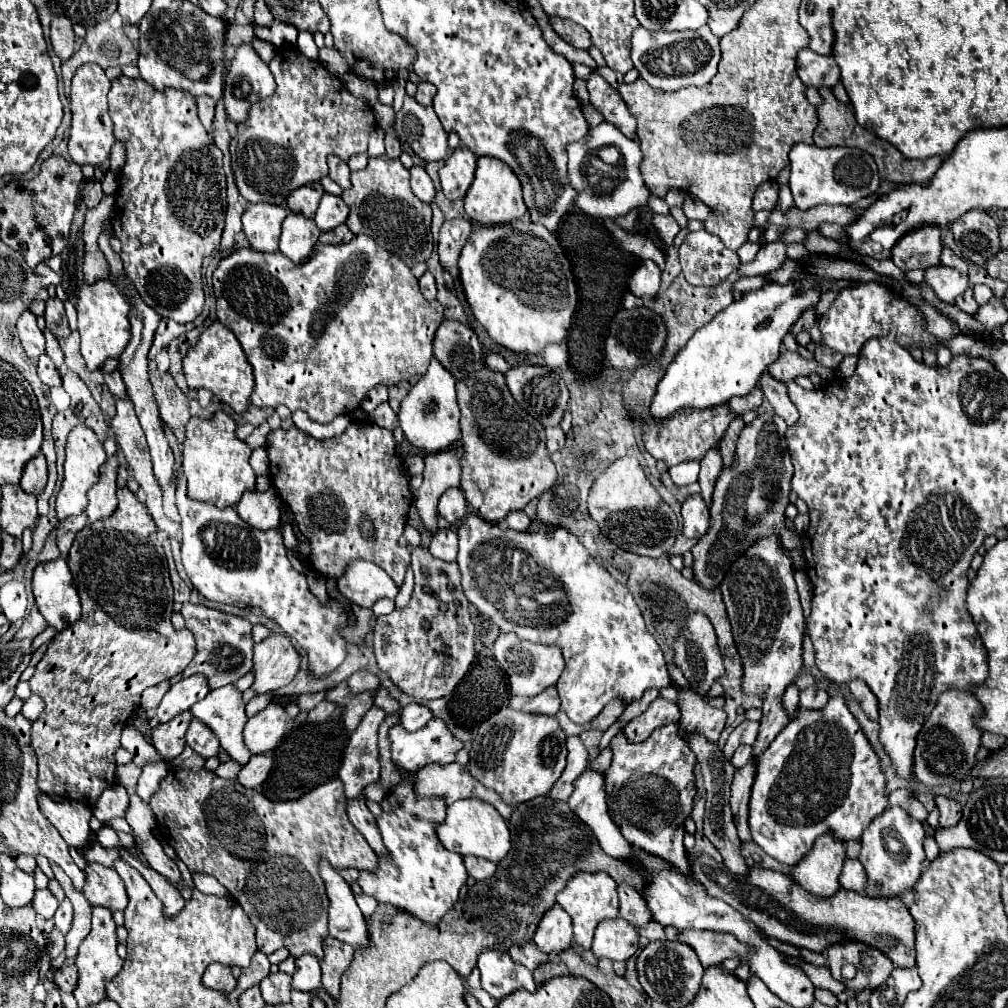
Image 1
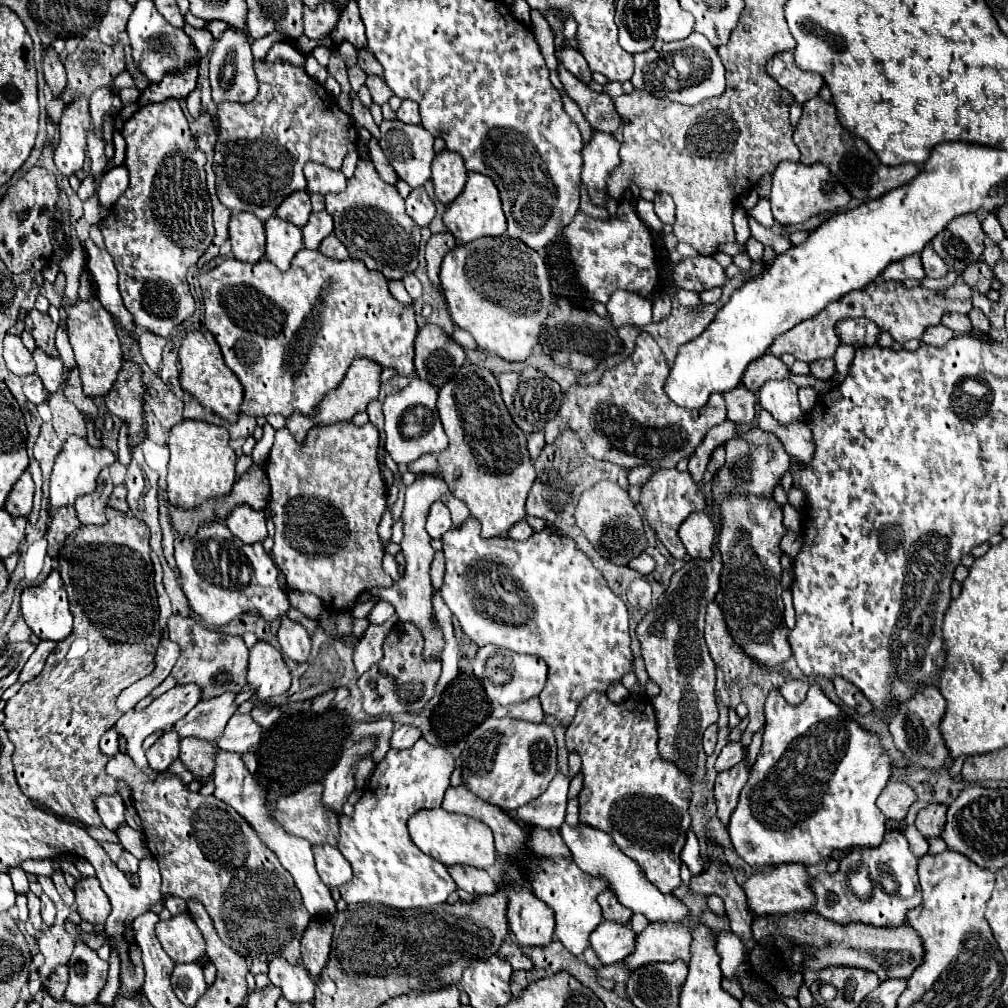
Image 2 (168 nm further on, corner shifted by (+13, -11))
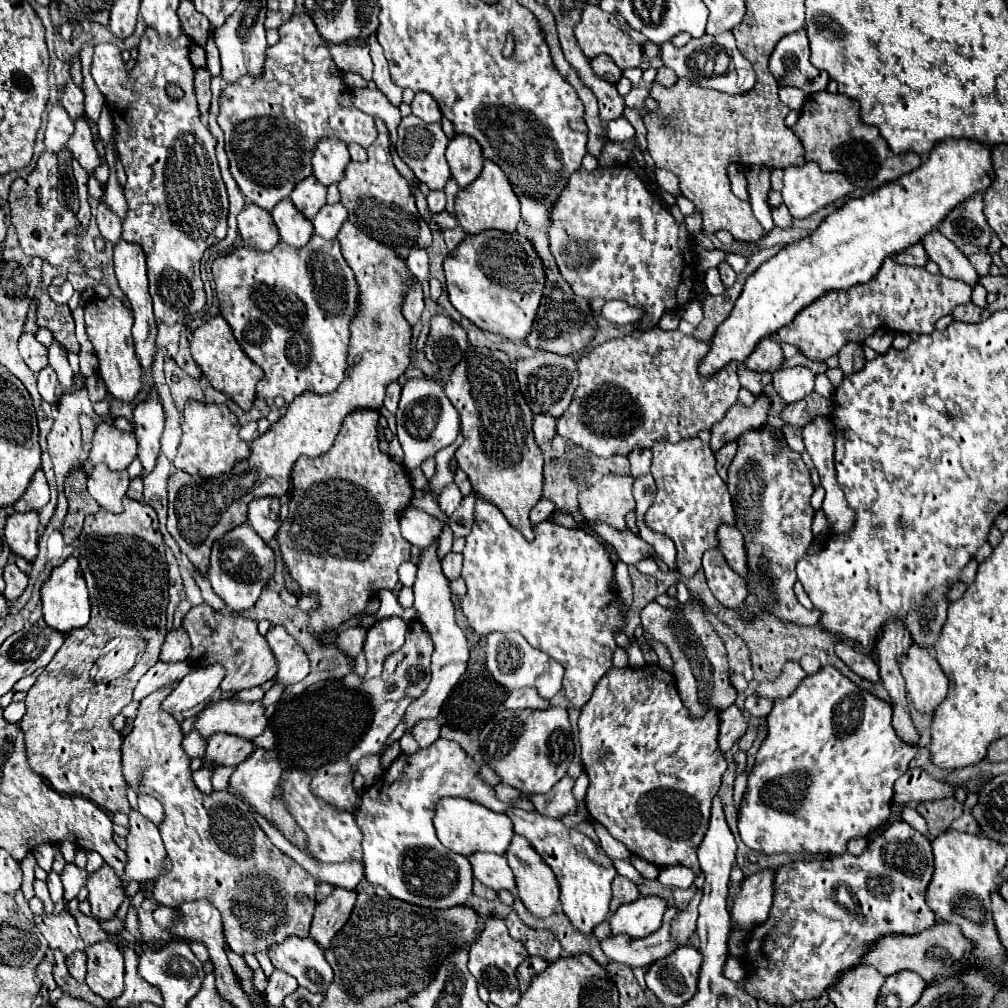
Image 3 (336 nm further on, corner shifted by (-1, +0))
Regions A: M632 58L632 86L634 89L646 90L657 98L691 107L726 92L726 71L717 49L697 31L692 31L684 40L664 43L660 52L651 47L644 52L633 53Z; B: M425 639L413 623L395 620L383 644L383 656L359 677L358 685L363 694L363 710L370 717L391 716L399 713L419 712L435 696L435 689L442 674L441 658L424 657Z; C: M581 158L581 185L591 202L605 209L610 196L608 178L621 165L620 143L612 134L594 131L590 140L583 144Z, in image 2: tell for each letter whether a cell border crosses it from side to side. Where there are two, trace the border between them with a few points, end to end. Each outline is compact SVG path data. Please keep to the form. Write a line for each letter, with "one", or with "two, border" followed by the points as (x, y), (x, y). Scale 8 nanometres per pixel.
A: one
B: one
C: one

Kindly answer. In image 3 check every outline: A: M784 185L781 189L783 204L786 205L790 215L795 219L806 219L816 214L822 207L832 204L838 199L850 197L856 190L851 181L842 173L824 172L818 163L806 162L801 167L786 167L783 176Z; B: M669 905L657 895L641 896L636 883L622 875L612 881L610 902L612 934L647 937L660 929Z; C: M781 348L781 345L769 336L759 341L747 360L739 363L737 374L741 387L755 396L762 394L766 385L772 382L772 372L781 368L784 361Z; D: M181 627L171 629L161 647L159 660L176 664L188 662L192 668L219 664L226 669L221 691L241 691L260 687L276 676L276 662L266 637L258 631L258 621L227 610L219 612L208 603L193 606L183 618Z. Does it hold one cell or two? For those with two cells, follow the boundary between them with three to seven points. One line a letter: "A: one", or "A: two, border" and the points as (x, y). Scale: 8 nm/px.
A: one
B: two, border (640, 896), (630, 902), (621, 904), (614, 913)
C: two, border (743, 362), (751, 370), (771, 372)
D: two, border (183, 626), (191, 643), (188, 661)

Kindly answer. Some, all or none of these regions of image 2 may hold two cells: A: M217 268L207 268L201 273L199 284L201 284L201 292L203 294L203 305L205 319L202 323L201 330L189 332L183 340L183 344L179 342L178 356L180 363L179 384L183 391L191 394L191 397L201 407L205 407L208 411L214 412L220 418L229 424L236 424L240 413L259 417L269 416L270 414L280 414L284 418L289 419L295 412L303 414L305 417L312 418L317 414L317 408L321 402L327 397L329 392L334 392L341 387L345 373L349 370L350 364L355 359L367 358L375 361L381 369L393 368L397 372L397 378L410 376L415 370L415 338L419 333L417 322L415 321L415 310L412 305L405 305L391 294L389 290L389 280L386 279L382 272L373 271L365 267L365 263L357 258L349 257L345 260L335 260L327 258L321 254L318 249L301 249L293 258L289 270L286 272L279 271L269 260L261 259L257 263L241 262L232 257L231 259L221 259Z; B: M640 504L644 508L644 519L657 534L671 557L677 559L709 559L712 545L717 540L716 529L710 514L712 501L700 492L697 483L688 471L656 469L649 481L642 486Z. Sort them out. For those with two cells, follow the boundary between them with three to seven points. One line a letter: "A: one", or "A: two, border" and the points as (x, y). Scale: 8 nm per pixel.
A: two, border (202, 327), (212, 335), (224, 363), (241, 384), (243, 395), (240, 412)
B: two, border (709, 515), (704, 511), (693, 511), (678, 527), (677, 535), (687, 555)

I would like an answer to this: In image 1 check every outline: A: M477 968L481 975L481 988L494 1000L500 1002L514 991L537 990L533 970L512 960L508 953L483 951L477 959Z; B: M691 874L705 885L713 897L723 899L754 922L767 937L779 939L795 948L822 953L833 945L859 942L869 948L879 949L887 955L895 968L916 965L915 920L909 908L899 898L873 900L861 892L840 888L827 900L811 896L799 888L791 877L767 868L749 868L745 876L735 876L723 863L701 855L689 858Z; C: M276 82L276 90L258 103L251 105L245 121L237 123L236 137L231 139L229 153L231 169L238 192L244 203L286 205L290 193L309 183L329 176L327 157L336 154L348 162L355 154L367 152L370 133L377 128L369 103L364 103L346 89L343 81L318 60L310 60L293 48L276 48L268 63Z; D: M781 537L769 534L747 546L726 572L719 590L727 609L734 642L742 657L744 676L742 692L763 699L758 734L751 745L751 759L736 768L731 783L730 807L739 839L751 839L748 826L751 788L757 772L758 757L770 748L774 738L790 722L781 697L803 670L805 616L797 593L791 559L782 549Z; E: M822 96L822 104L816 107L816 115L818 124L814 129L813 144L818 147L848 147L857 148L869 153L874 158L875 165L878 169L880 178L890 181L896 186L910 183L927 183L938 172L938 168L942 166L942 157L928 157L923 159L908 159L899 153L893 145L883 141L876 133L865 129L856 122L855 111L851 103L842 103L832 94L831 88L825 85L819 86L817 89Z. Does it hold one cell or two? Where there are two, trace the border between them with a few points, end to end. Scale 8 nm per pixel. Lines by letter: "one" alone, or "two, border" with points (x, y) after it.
A: one
B: one
C: one
D: one
E: one

